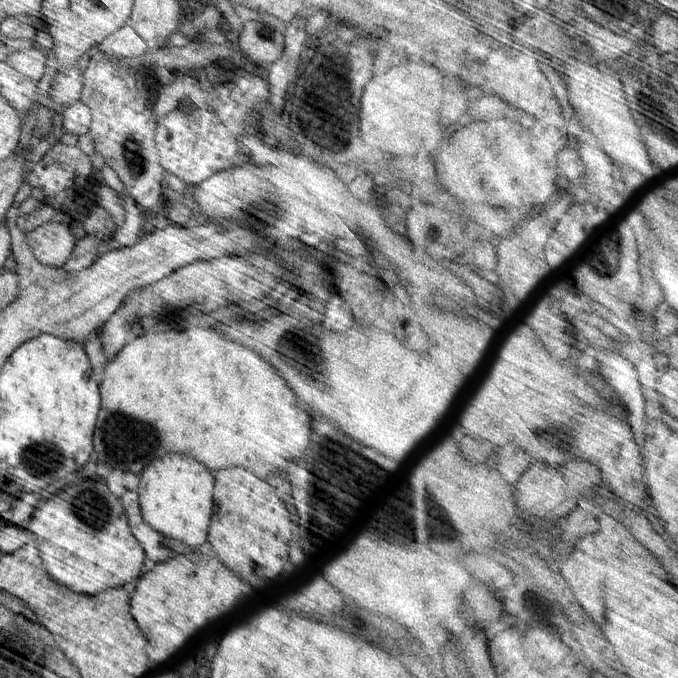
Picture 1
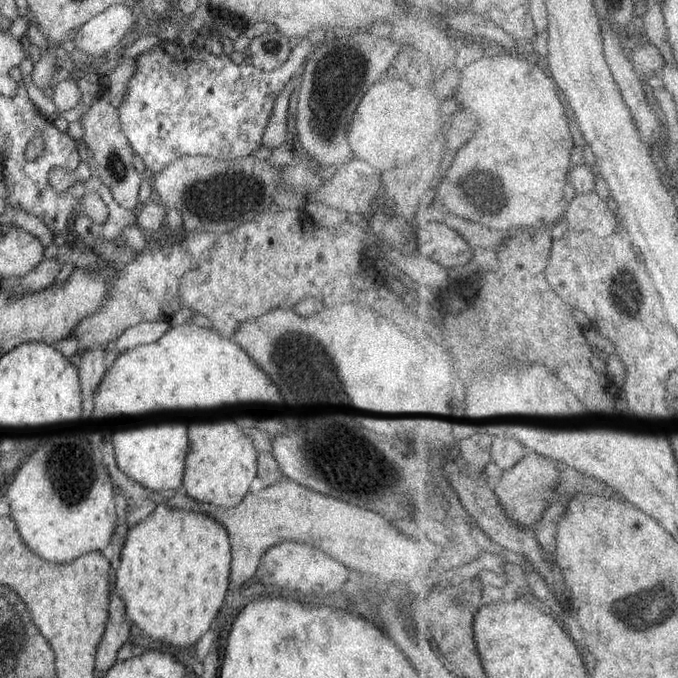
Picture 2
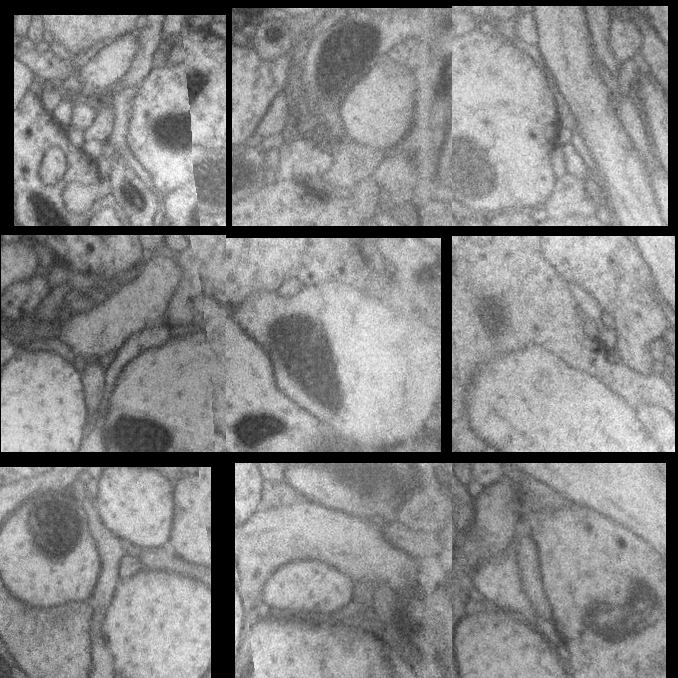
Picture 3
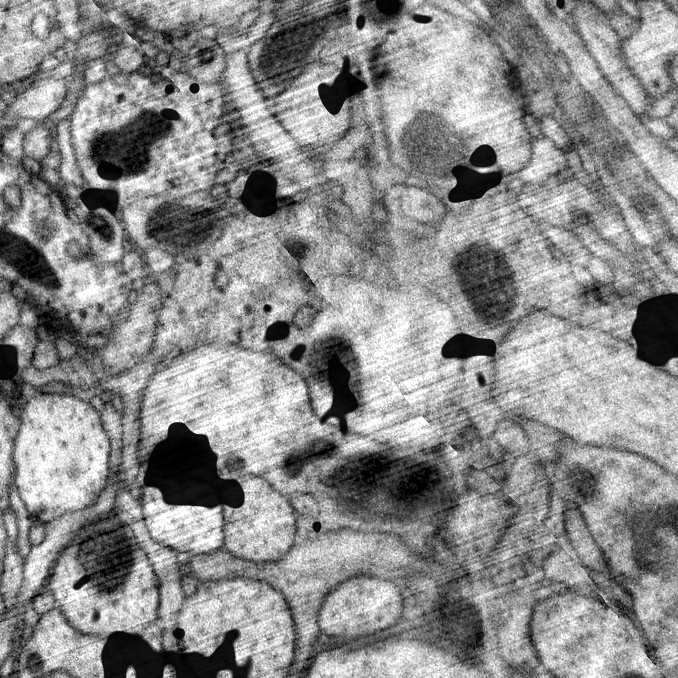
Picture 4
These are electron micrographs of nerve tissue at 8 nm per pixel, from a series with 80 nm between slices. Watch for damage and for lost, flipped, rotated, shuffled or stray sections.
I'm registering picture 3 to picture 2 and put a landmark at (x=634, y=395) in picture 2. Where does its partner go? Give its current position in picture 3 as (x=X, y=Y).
(x=627, y=358)

